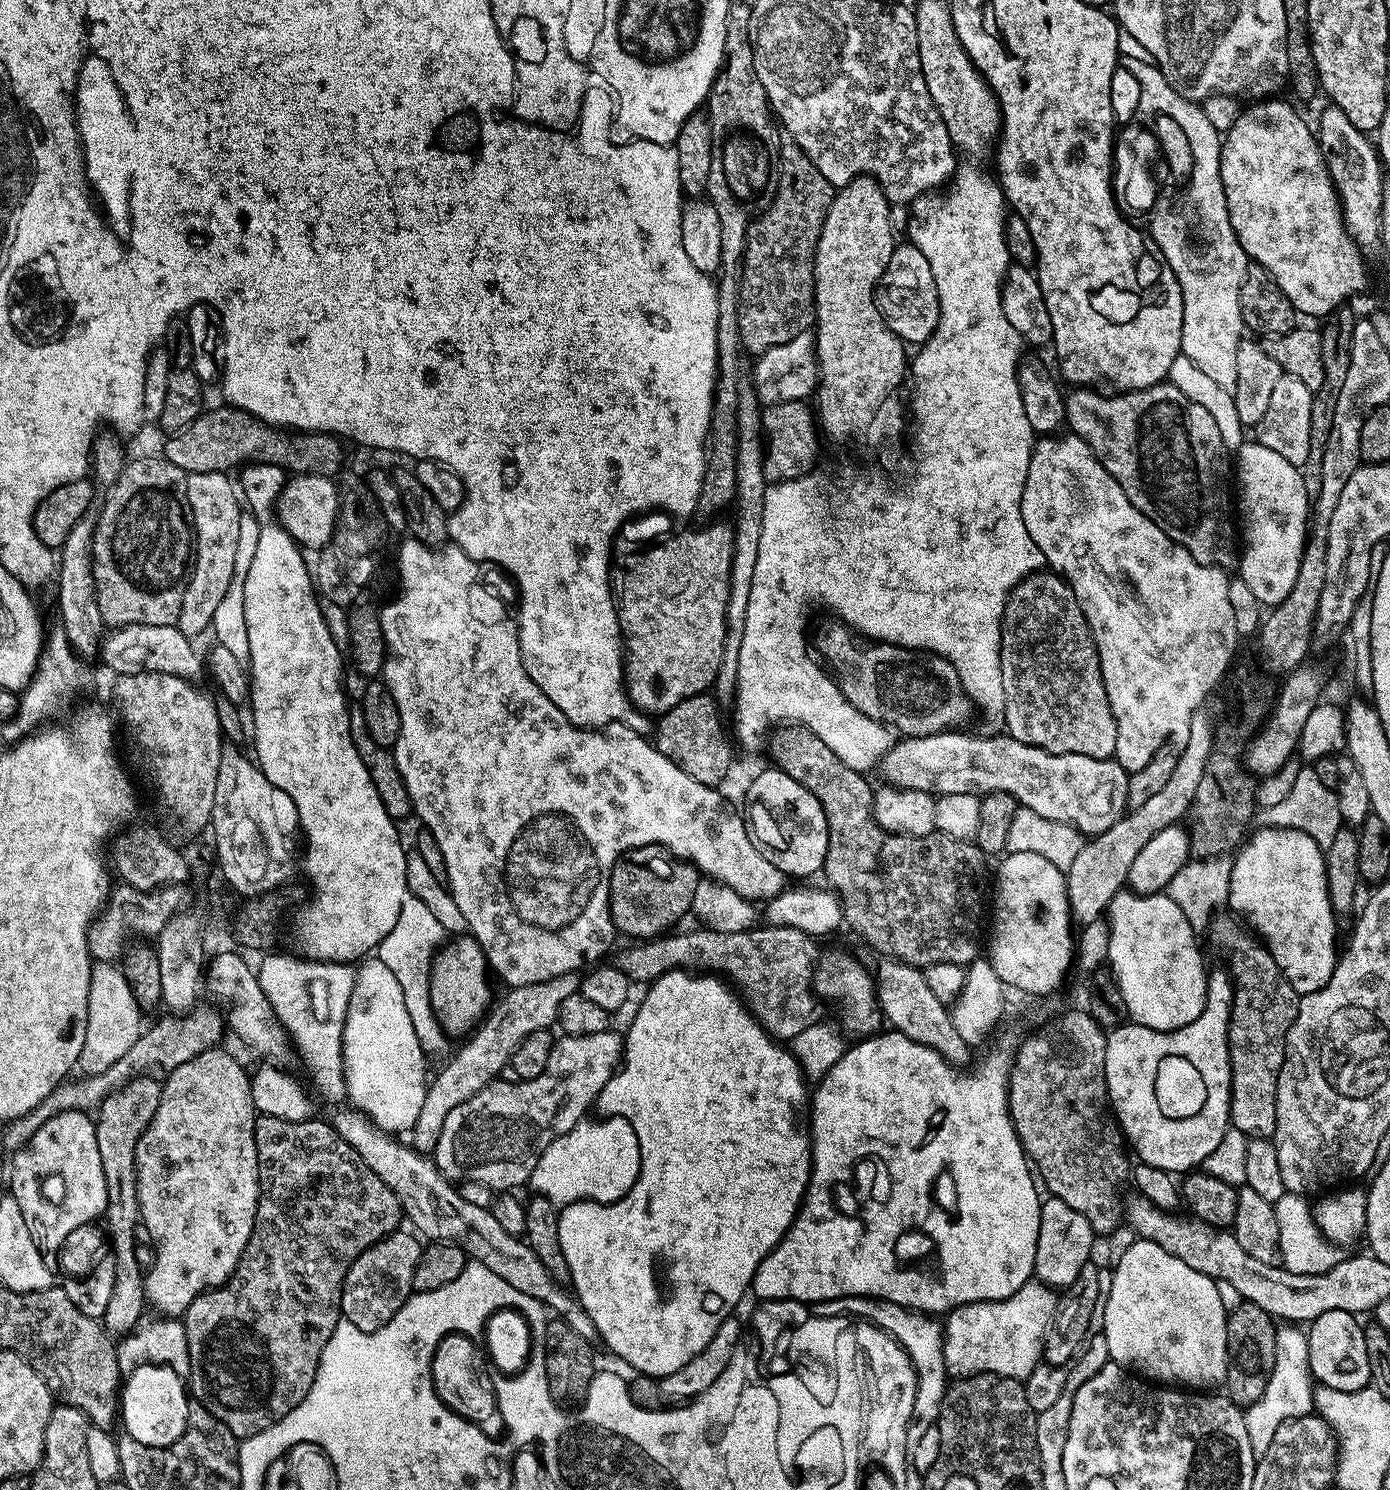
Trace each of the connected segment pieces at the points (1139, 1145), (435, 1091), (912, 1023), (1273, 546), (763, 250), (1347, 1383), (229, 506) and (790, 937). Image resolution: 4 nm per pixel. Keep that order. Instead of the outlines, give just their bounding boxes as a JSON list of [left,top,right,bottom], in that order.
[[1106,972,1232,1174],[402,972,580,1154],[874,958,970,1066],[1234,442,1310,605],[739,142,834,354],[1307,1310,1370,1392],[176,472,242,638],[614,924,820,1042]]

